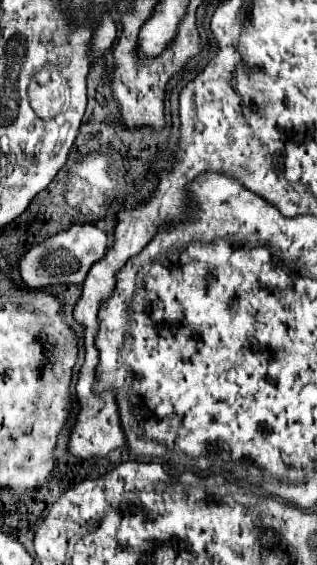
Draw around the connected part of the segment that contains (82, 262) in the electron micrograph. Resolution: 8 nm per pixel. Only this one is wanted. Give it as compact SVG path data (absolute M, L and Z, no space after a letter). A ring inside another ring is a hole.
M89 223L73 225L71 229L49 235L41 243L27 249L19 259L19 275L29 289L43 289L61 283L81 285L91 265L97 263L105 251L107 251L107 233Z

